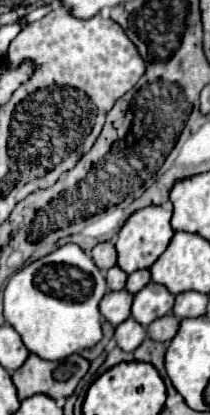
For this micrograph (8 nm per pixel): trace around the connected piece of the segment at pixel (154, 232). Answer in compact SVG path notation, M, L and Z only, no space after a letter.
M148 206L148 208L136 210L126 220L126 224L118 232L118 242L116 242L116 252L118 252L118 262L116 264L126 274L132 274L132 272L142 270L142 268L150 268L158 260L158 256L166 250L168 242L174 236L174 230L170 226L170 216L172 216L172 210L170 208L164 208L164 206Z

